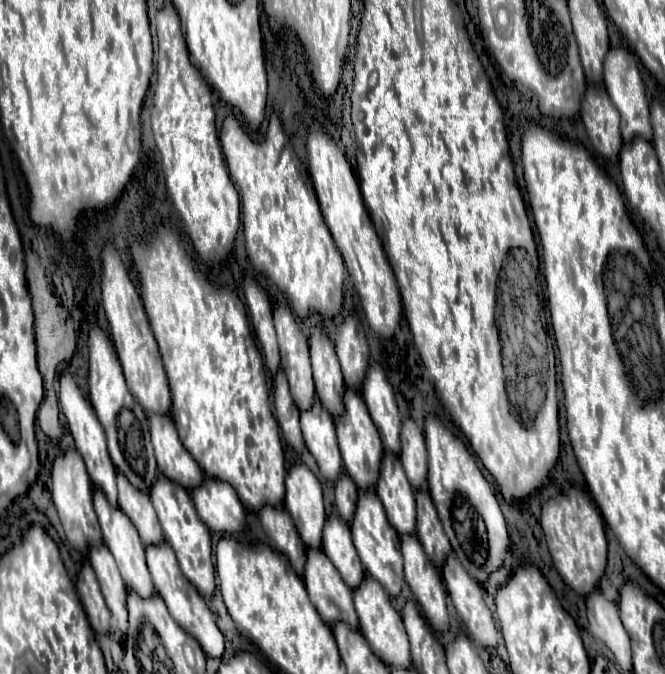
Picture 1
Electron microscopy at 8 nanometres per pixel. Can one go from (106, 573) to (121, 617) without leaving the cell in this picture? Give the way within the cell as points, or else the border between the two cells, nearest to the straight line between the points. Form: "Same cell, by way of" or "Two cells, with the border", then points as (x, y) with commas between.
Same cell, by way of (114, 595)

